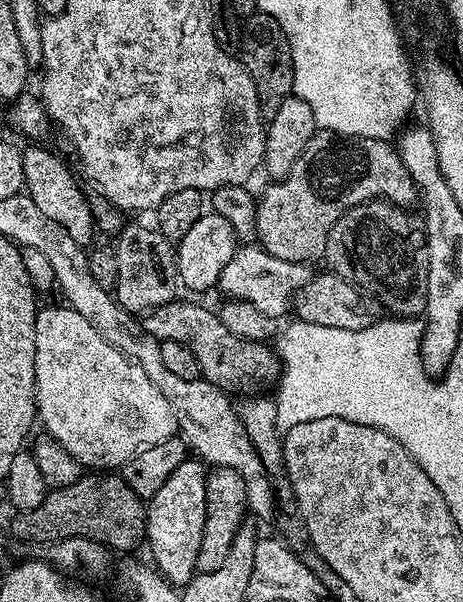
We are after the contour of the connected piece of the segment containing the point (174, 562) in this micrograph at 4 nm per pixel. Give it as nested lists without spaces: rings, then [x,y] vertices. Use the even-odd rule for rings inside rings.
[[[197,458],[180,462],[146,504],[145,543],[148,548],[150,544],[153,567],[174,586],[185,586],[198,572],[196,554],[200,554],[200,538],[204,538],[207,471],[207,465]]]

